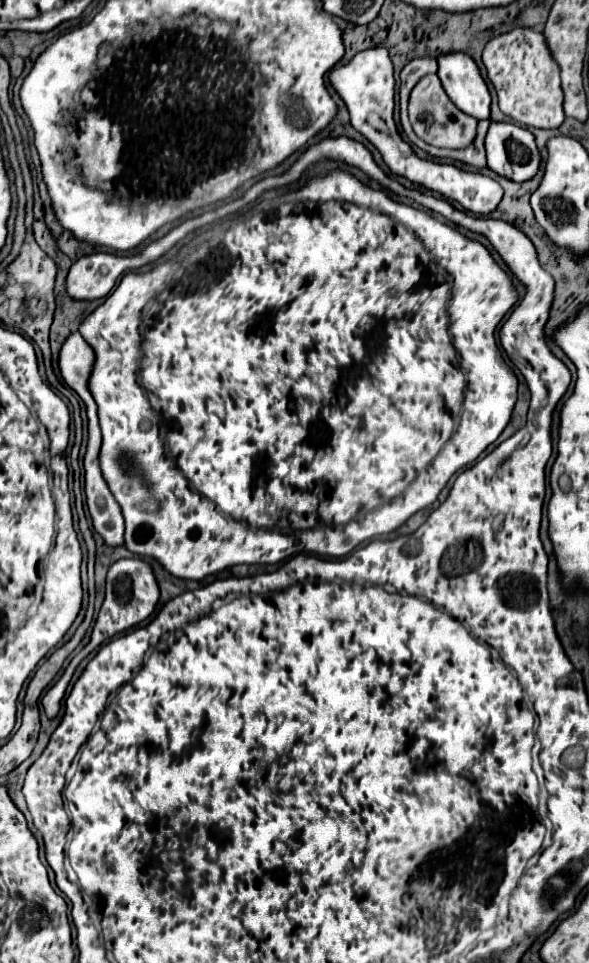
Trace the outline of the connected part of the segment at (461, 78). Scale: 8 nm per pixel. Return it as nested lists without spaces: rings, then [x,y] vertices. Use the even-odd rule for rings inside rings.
[[[452,52],[438,58],[438,78],[448,98],[464,114],[476,120],[490,118],[490,92],[480,76],[476,62],[464,52]]]

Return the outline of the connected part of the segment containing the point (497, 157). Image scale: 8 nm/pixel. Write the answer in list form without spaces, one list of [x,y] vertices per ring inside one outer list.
[[[492,122],[486,136],[486,154],[488,154],[488,168],[512,182],[532,180],[538,174],[542,162],[534,134],[528,128],[522,128],[518,124],[508,124],[508,122]]]

